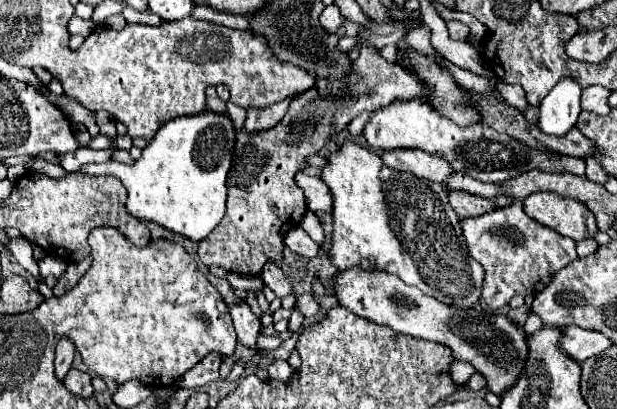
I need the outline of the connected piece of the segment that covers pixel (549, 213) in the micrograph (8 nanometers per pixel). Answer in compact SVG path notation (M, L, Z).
M532 193L524 199L524 211L538 223L558 231L574 241L592 239L598 233L594 213L578 201L558 197L556 193Z

